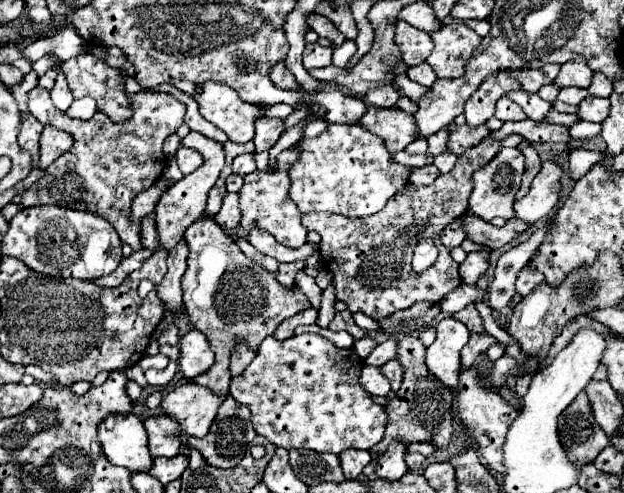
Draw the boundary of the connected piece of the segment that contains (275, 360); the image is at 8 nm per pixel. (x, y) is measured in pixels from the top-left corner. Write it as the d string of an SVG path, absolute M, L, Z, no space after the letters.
M300 334L288 340L268 336L242 376L230 384L230 396L248 404L256 434L280 448L308 448L340 454L346 448L370 450L384 436L386 412L358 384L360 364L352 350L336 348L318 334Z

